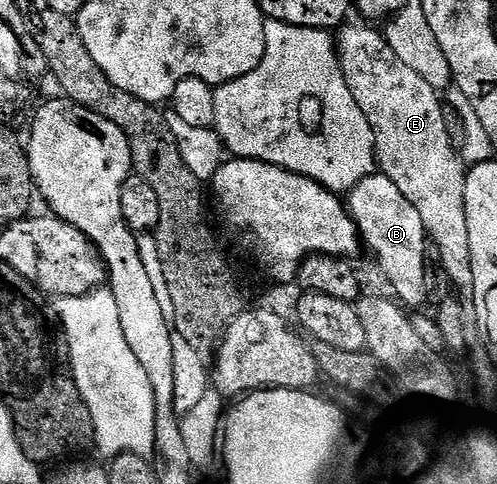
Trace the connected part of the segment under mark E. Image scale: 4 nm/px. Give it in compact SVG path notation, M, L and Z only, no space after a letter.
M344 25L338 31L337 53L339 63L343 65L345 80L348 81L357 104L375 131L375 161L378 169L389 180L393 180L393 184L401 188L409 204L413 204L413 208L421 212L423 229L427 231L430 241L435 242L440 249L452 287L456 291L474 291L473 260L469 248L469 220L465 204L468 167L460 157L460 151L449 140L445 118L442 116L444 99L440 91L434 90L425 80L421 80L421 76L417 76L417 72L413 72L413 68L409 68L409 64L405 64L405 60L401 60L401 56L393 52L393 48L389 48L386 37L380 31L378 34L367 26L351 25Z

